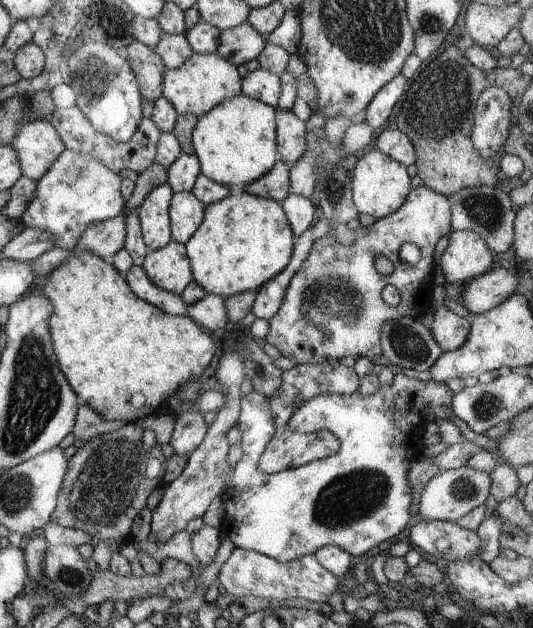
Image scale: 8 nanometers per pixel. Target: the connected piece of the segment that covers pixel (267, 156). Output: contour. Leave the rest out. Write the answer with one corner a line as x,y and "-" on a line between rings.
239,94
197,117
191,141
204,176
222,186
243,184
245,187
264,176
278,161
282,161
276,137
275,108

